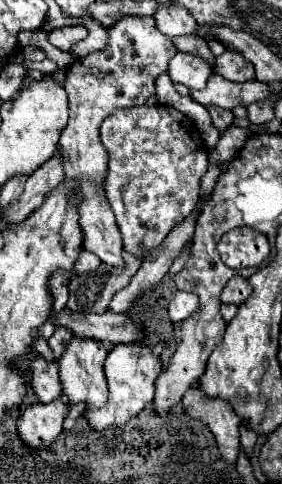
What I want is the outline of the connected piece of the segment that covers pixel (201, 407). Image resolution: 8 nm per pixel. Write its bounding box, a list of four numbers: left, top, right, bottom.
[182,385,240,465]

